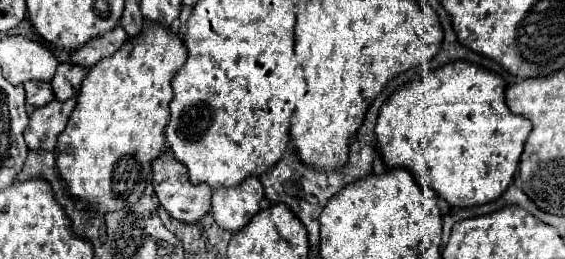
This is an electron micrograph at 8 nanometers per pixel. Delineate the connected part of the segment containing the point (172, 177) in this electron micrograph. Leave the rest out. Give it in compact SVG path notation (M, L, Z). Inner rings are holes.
M169 149L153 161L153 189L155 189L155 195L161 203L161 207L173 219L177 219L181 223L187 223L187 225L197 223L197 221L201 221L203 215L207 215L211 211L211 189L209 189L209 185L205 185L205 183L191 185L185 165L181 165Z

